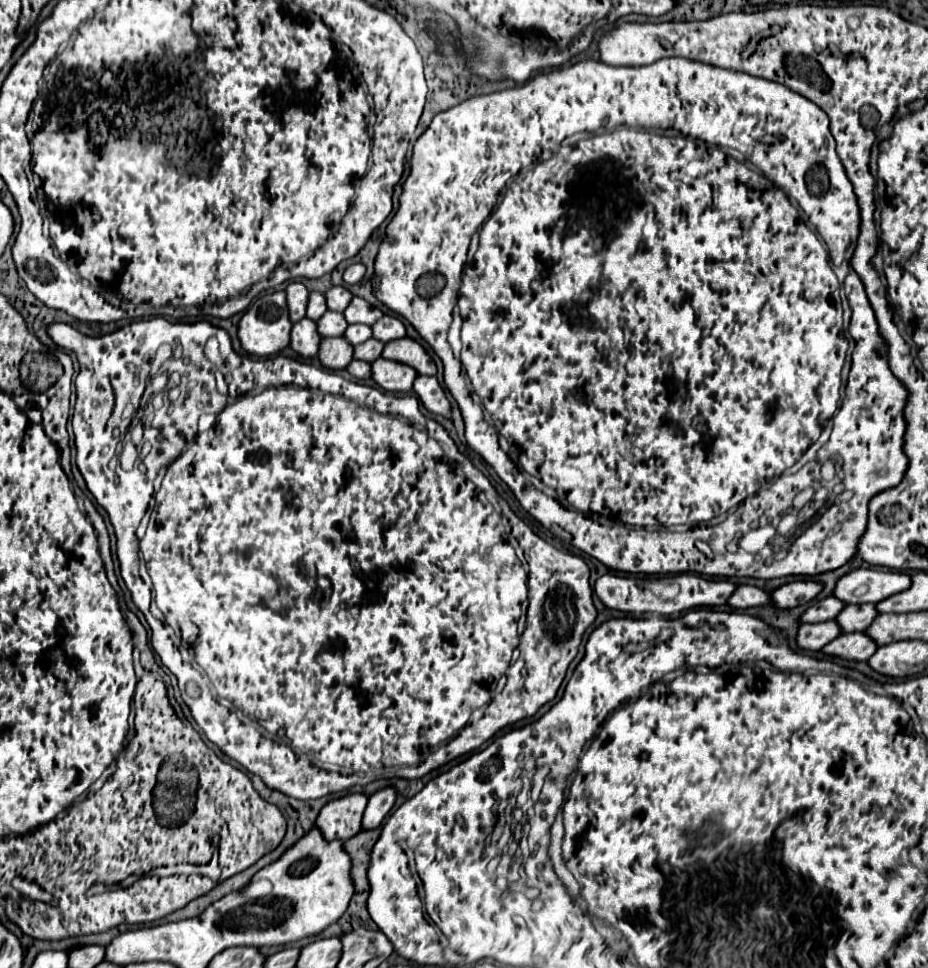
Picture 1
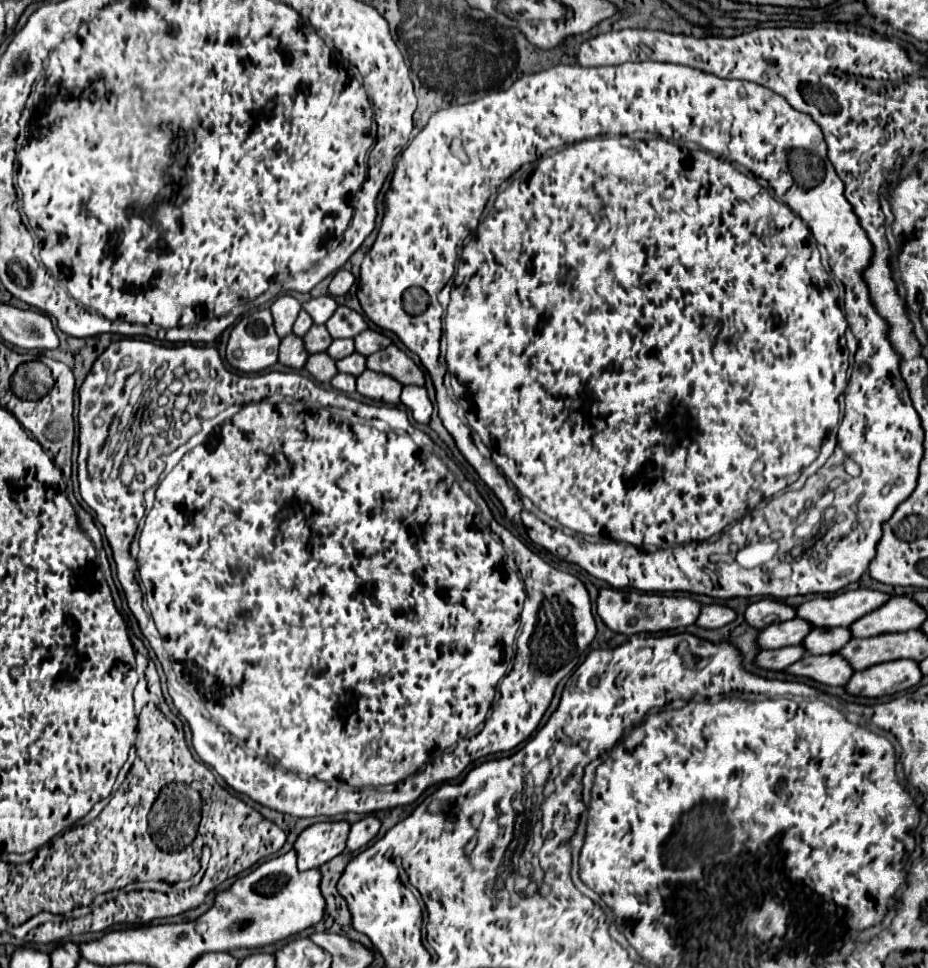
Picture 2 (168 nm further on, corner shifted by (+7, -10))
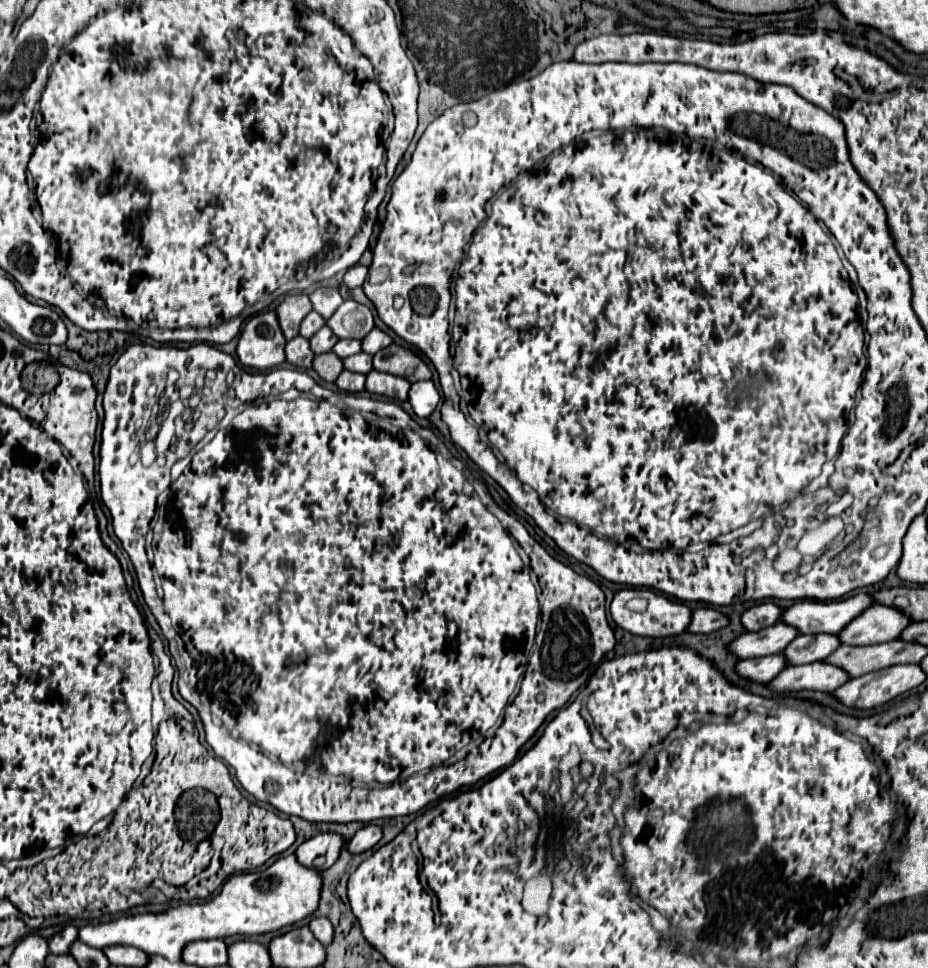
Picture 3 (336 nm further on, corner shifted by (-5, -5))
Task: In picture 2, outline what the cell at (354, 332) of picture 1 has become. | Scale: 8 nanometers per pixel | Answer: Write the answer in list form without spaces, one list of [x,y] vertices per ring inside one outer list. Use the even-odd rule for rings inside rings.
[[[346,338],[346,340],[334,340],[326,352],[328,352],[330,358],[340,360],[340,358],[350,356],[354,352],[354,342],[350,338]]]

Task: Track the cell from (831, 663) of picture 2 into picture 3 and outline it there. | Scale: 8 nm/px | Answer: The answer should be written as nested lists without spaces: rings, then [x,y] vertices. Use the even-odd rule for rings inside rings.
[[[816,661],[816,663],[786,667],[774,681],[770,681],[770,687],[780,693],[798,691],[798,689],[836,691],[846,681],[848,681],[848,675],[844,675],[840,667],[832,667],[830,663]]]

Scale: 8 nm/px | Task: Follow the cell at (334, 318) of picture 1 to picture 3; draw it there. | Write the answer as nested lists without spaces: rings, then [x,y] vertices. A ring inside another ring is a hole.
[[[326,325],[310,339],[310,347],[312,347],[312,351],[316,353],[316,355],[320,355],[320,353],[328,353],[328,351],[332,351],[332,347],[336,345],[336,341],[338,341],[338,337],[332,333],[332,329],[328,329]]]

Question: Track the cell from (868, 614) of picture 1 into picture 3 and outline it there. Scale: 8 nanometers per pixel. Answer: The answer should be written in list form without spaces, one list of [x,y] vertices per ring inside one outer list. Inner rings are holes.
[[[798,635],[784,655],[790,665],[804,665],[826,659],[836,647],[840,647],[838,635]]]

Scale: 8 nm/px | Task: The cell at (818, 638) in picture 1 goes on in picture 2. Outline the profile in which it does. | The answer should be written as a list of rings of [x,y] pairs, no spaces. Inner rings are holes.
[[[800,644],[788,646],[788,648],[778,648],[778,650],[762,650],[762,652],[758,652],[754,664],[764,670],[784,670],[790,664],[794,664],[796,660],[800,660],[804,654],[806,652]]]

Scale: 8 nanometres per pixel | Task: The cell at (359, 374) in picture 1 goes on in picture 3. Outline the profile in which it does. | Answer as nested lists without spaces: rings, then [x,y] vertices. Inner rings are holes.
[[[344,369],[340,373],[340,377],[336,379],[336,385],[338,385],[338,389],[348,391],[348,393],[360,393],[360,391],[364,391],[364,381],[366,381],[366,375]]]

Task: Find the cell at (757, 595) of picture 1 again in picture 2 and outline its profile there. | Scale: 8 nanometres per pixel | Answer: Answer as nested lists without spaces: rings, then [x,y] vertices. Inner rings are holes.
[[[710,604],[710,606],[702,606],[700,616],[696,620],[696,626],[700,628],[708,628],[708,630],[716,630],[726,626],[728,622],[732,622],[736,618],[736,612],[726,608],[726,606],[718,606],[718,604]]]

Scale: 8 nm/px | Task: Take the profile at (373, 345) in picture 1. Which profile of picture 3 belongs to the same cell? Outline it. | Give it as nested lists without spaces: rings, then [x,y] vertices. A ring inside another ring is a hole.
[[[358,353],[344,359],[344,369],[356,371],[356,373],[370,373],[372,371],[372,357],[368,353]]]

